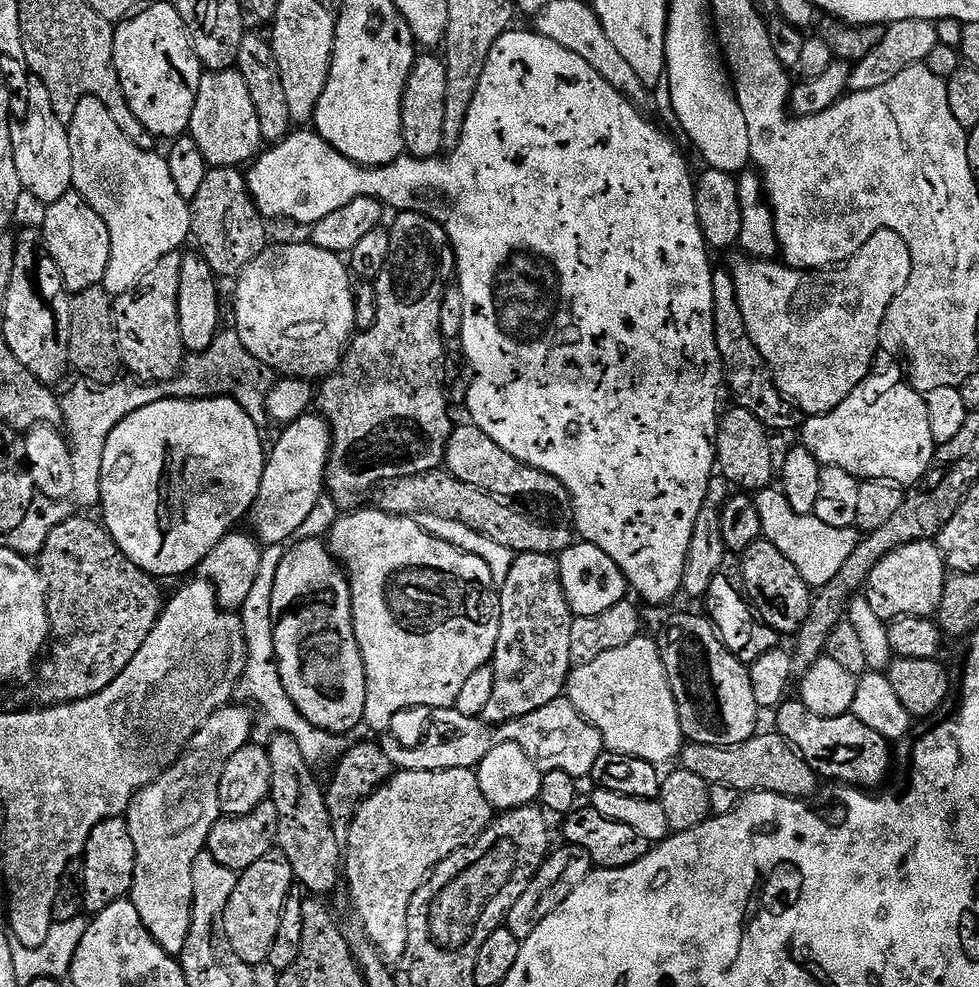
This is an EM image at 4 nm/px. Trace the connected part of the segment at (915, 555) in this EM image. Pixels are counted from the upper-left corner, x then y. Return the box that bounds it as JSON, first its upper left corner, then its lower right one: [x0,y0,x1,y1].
[862,540,949,622]

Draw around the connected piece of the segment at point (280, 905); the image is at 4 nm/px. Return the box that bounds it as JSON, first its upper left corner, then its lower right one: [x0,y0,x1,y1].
[222,850,292,965]

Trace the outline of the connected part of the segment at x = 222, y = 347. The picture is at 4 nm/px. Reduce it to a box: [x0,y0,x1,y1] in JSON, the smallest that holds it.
[175,329,276,428]

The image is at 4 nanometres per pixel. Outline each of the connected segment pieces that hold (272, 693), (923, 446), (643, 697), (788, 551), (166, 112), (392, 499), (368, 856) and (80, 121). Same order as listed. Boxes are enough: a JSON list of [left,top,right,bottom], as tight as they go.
[[238,544,336,762],[802,368,938,486],[566,634,686,766],[754,487,862,590],[114,3,202,138],[374,470,574,557],[342,768,494,962],[66,96,192,298]]

